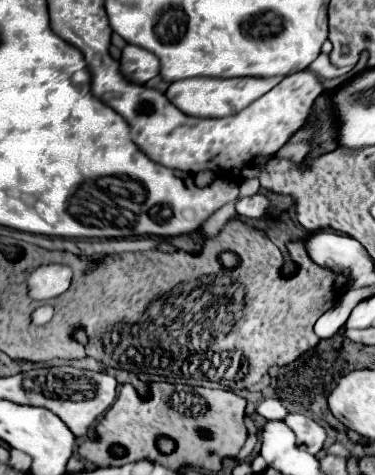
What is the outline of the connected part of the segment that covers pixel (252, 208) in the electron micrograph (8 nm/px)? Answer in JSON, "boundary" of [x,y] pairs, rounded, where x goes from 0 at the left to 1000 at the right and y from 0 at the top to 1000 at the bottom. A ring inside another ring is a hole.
{"boundary":[[[680,408],[632,425],[632,451],[648,459],[696,459],[712,451],[712,434],[717,421],[696,408]]]}

